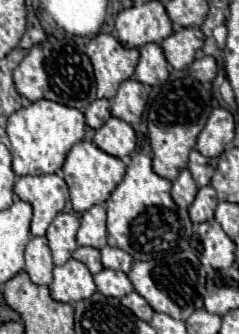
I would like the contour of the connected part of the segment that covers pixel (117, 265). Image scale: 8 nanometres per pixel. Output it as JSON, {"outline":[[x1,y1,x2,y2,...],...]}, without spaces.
{"outline":[[103,247,101,249,101,259,103,259,103,267,105,269,113,269,113,271,123,271,123,273,129,273,131,269,131,255,125,253,123,249,115,249,115,247]]}

